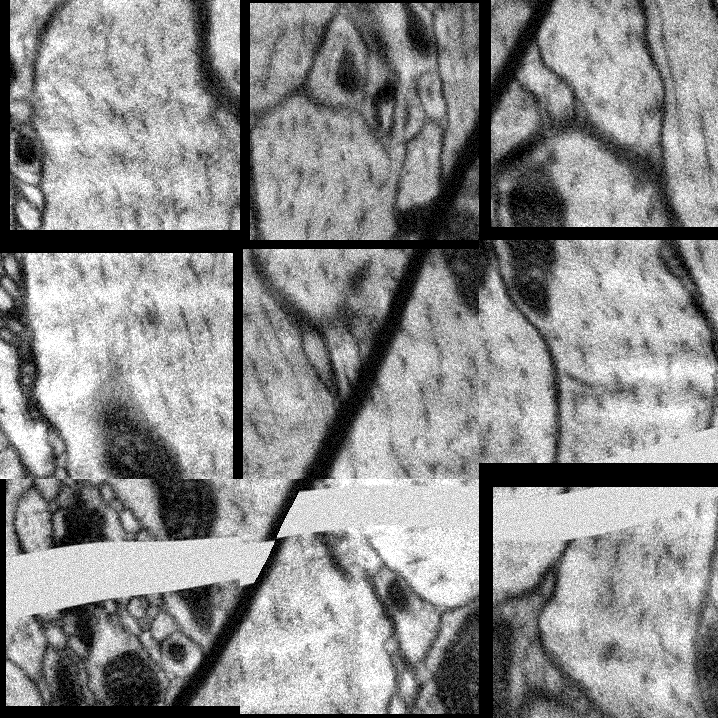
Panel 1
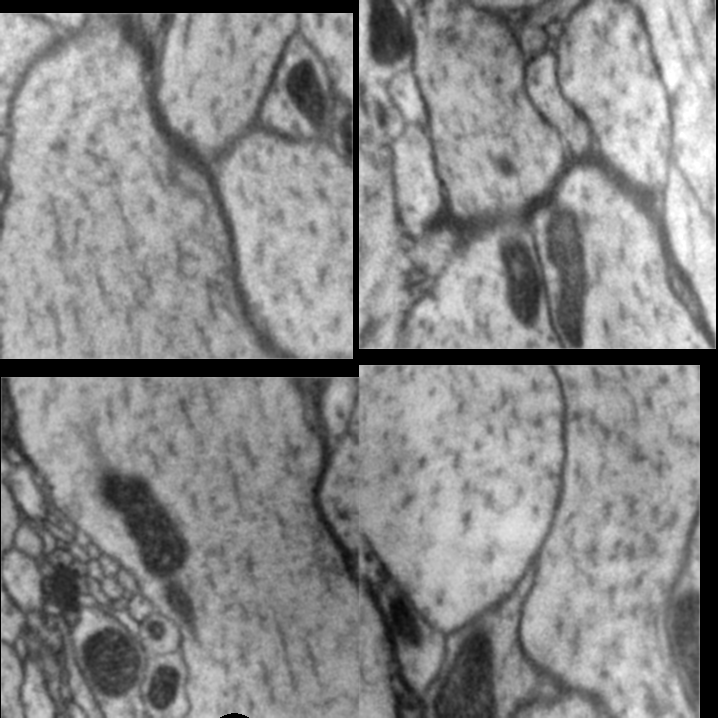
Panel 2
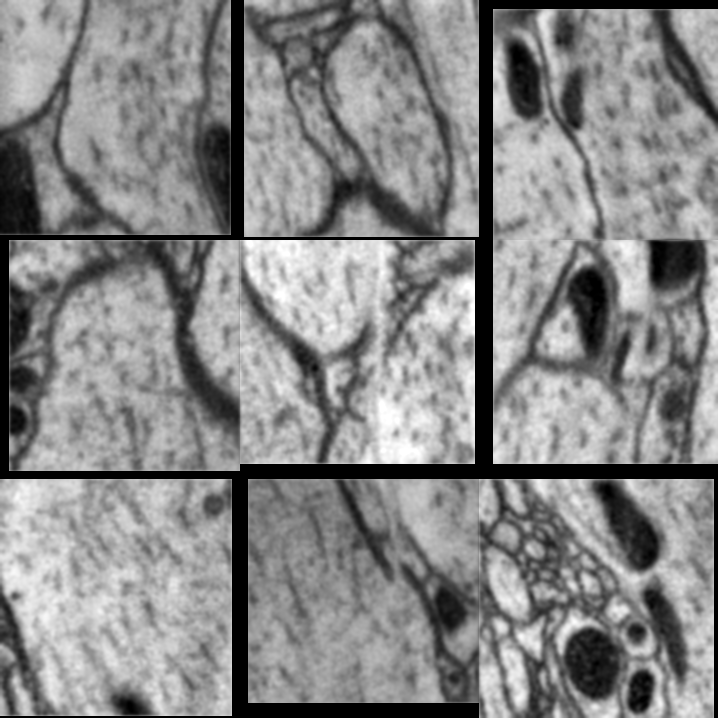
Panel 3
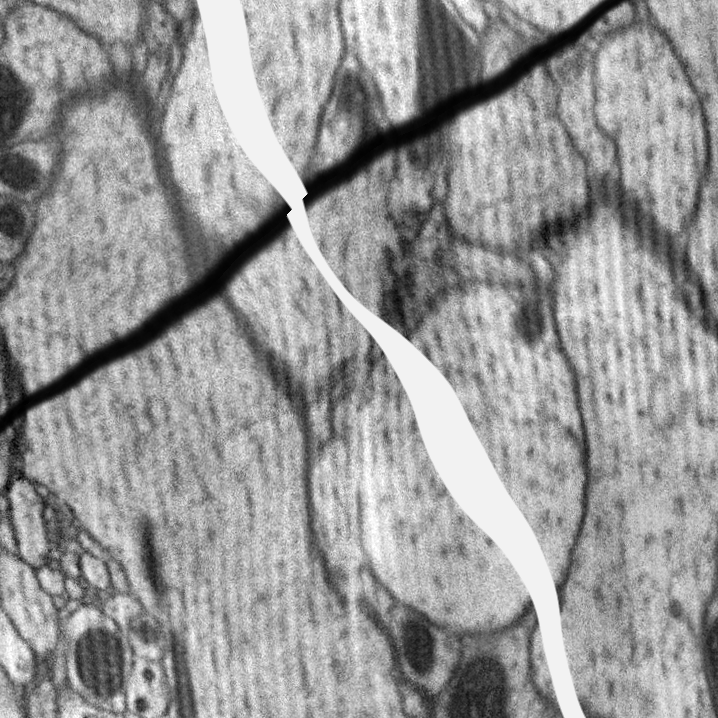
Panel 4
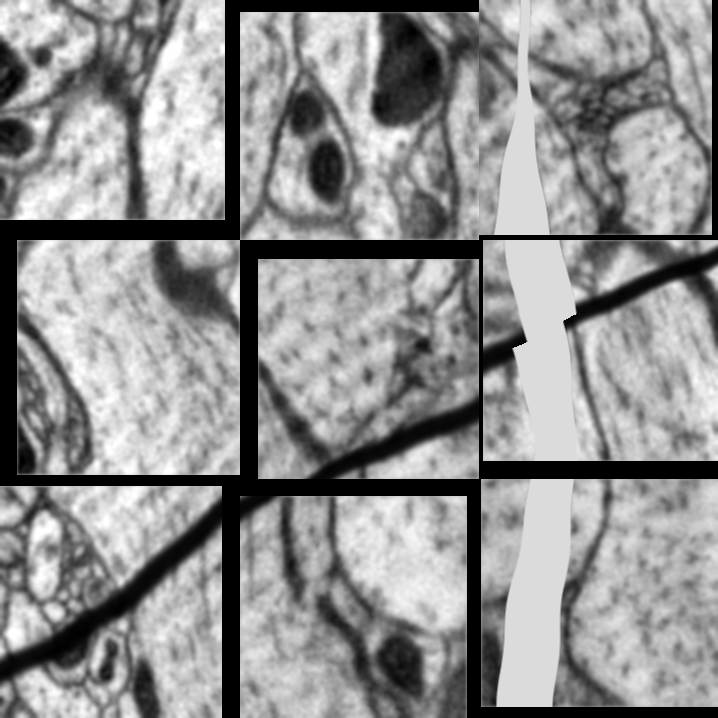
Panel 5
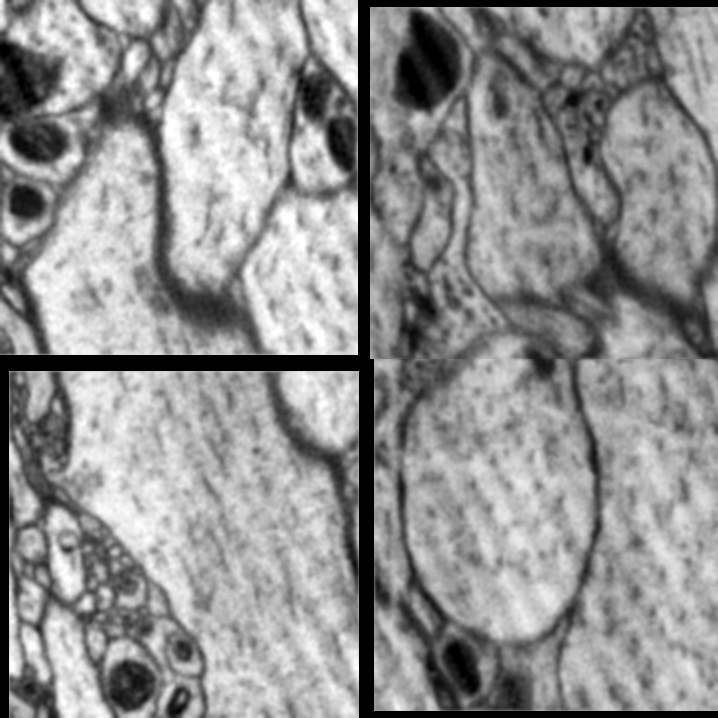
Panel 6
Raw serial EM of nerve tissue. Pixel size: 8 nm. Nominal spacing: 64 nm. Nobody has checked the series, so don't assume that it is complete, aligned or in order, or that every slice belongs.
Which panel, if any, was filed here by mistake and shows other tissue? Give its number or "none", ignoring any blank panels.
none

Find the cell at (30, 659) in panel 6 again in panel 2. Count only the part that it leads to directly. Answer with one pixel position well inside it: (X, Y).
(40, 713)

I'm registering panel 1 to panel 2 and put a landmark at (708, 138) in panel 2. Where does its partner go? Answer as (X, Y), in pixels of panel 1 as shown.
(707, 124)

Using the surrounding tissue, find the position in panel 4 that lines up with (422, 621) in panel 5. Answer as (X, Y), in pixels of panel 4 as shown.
(441, 625)

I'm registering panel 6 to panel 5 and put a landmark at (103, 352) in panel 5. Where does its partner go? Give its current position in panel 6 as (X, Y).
(90, 338)

